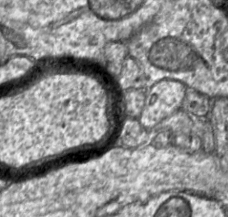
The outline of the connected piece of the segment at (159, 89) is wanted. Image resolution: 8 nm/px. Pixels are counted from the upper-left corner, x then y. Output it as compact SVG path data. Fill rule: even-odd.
M163 79L154 84L150 89L145 89L145 104L140 117L138 118L141 125L151 130L165 118L182 109L182 103L187 93L188 87L177 80Z

